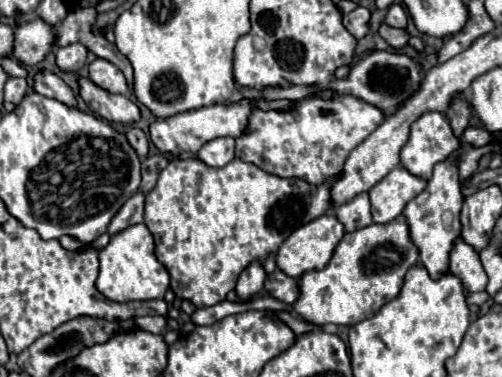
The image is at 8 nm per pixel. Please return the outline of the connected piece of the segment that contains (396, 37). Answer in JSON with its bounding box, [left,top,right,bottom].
[379,23,407,47]

